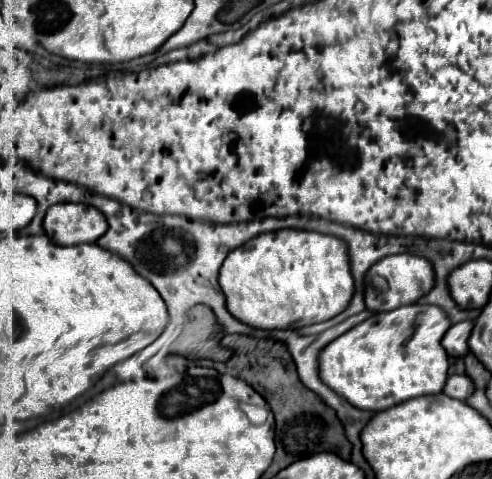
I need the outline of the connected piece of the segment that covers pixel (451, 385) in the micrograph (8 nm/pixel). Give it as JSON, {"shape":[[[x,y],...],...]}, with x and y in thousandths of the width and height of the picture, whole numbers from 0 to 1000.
{"shape":[[[923,781],[902,802],[902,823],[915,831],[927,831],[927,835],[947,835],[959,818],[963,818],[963,810],[959,810],[959,793],[951,793],[951,785]]]}

